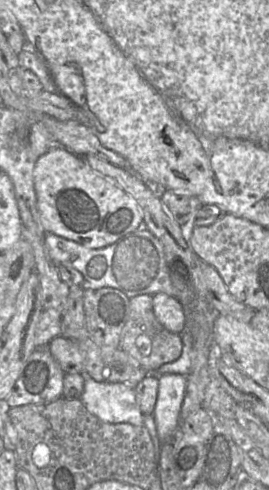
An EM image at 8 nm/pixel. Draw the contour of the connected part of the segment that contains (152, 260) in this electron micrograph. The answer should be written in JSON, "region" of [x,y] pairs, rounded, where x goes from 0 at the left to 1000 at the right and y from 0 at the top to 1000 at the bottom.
{"region":[[[535,461],[372,508],[331,508],[204,478],[167,476],[164,506],[193,537],[264,545],[309,561],[312,592],[413,586],[454,594],[480,608],[613,598],[658,610],[658,592],[628,563],[606,502]]]}

